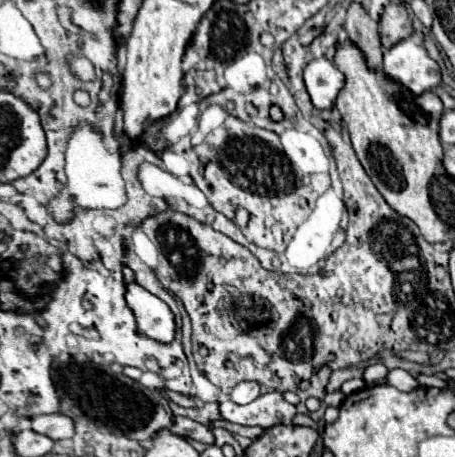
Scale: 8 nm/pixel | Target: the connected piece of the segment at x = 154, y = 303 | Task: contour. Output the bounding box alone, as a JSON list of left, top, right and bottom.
[123,268,175,342]

